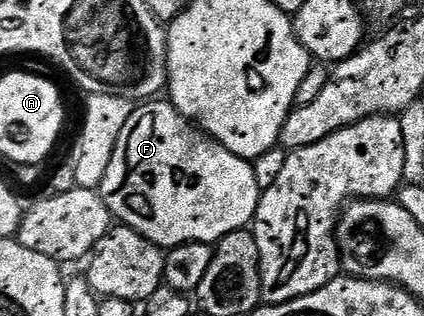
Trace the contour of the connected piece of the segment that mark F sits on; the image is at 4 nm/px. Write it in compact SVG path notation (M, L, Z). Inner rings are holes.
M153 99L134 108L119 133L111 163L98 189L118 222L131 226L149 242L167 251L187 243L213 245L227 234L246 228L257 214L262 192L250 162L213 141L165 99Z

